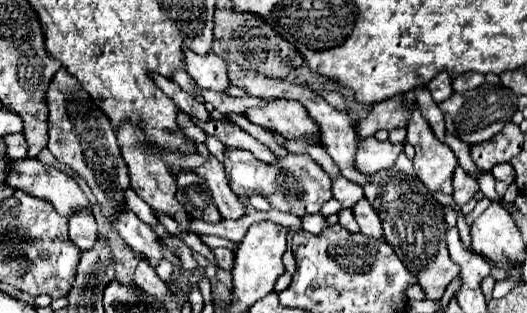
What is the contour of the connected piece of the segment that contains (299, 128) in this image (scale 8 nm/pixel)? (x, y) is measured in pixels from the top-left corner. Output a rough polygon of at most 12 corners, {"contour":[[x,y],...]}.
{"contour":[[270,98],[246,118],[284,138],[320,134],[306,108]]}

